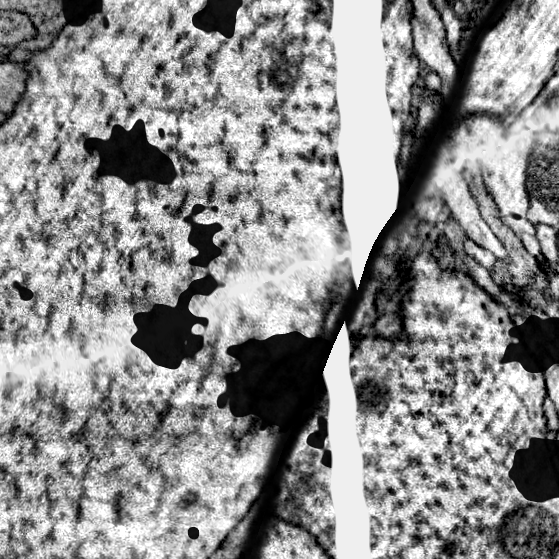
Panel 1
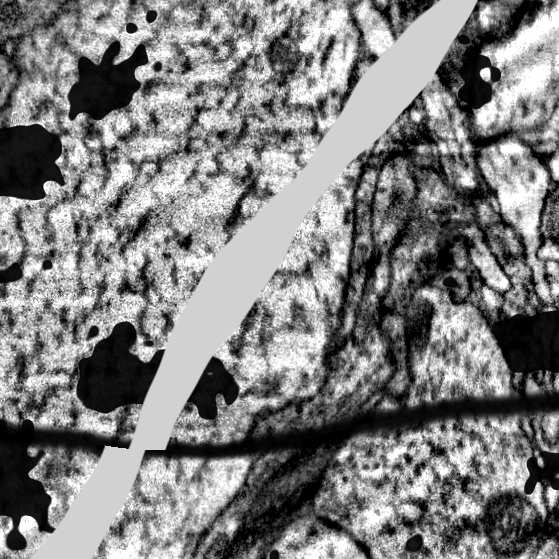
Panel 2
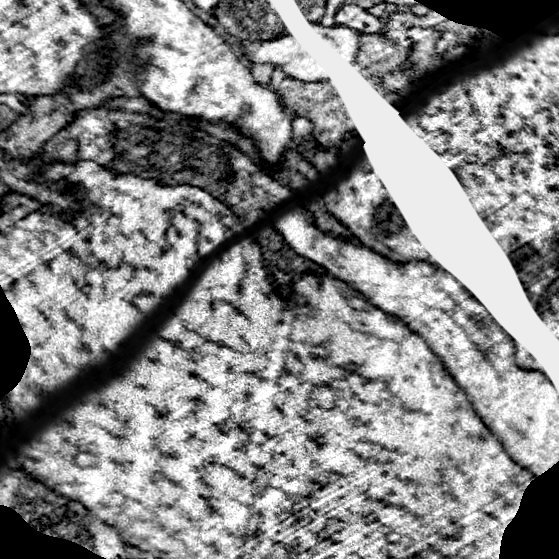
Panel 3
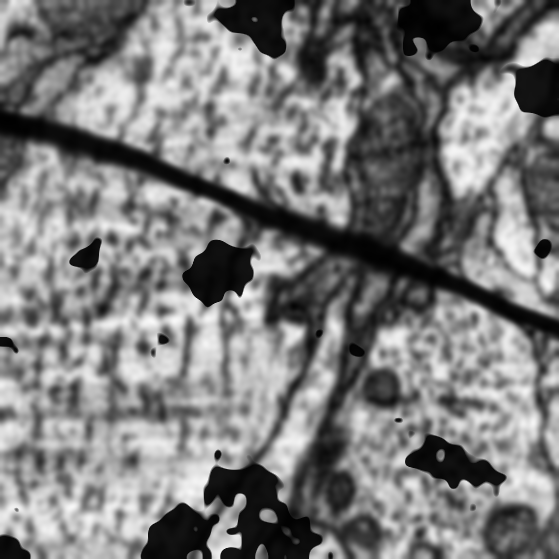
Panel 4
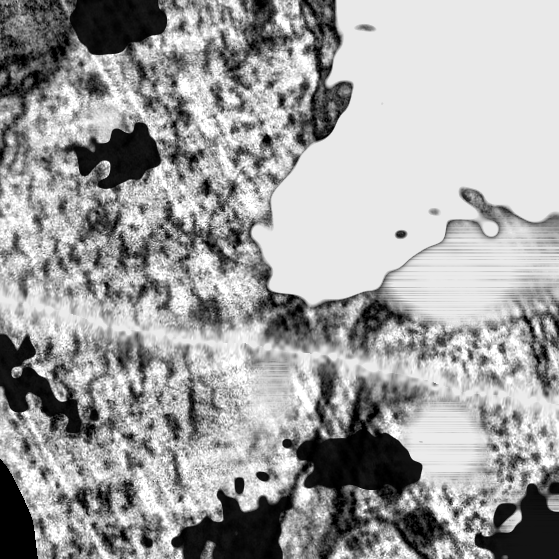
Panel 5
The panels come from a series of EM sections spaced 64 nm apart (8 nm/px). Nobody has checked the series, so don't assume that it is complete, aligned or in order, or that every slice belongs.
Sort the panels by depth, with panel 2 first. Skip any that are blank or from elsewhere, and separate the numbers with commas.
2, 1, 5, 4, 3

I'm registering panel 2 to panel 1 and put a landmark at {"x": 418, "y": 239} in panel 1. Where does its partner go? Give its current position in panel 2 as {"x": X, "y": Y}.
{"x": 434, "y": 280}

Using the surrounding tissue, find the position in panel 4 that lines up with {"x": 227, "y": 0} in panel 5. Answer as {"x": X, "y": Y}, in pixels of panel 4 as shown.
{"x": 289, "y": 19}

